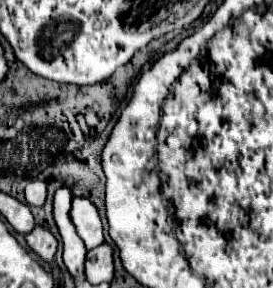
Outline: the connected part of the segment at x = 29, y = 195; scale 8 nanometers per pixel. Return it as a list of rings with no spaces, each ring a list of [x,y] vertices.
[[[33,180],[25,188],[25,198],[31,206],[43,206],[47,200],[47,184],[43,180]]]

